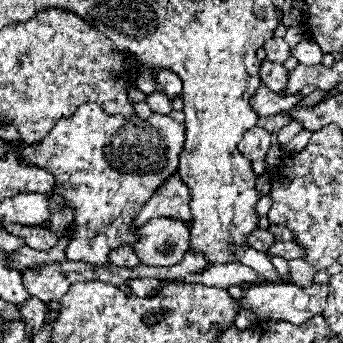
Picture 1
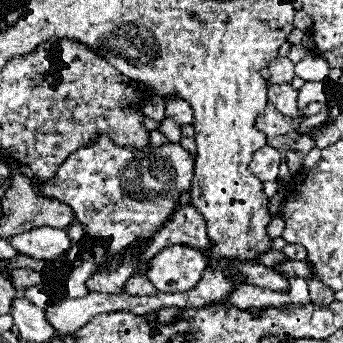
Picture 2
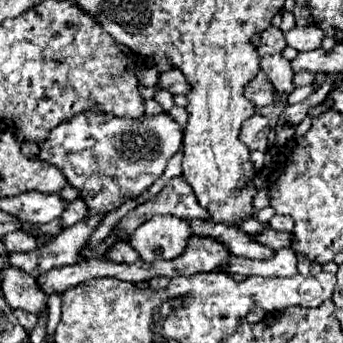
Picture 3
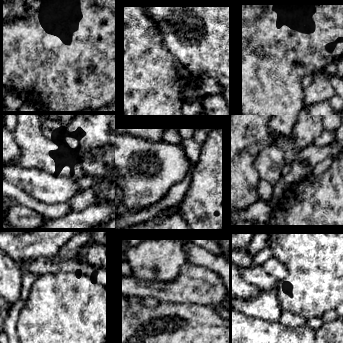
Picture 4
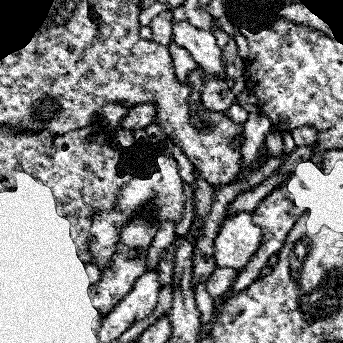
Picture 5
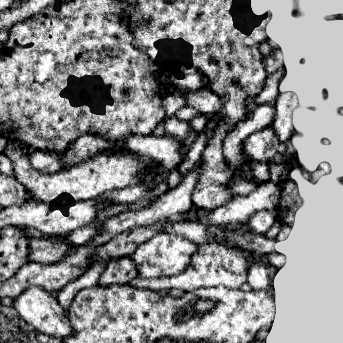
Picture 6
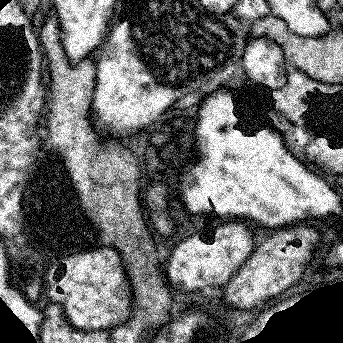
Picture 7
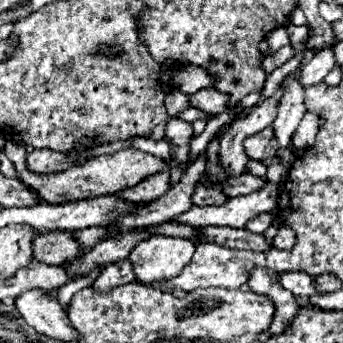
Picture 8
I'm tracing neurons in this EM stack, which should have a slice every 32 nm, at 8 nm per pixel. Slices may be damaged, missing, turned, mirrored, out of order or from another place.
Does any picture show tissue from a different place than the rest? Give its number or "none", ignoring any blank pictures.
7

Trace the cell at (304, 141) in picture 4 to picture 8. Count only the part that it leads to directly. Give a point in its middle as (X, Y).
(292, 109)

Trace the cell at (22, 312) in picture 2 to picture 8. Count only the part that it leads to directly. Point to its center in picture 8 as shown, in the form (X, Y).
(44, 313)

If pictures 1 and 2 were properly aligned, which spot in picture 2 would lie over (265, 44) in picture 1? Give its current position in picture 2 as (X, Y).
(270, 65)

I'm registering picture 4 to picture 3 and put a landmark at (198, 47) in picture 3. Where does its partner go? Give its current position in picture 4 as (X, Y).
(249, 76)

